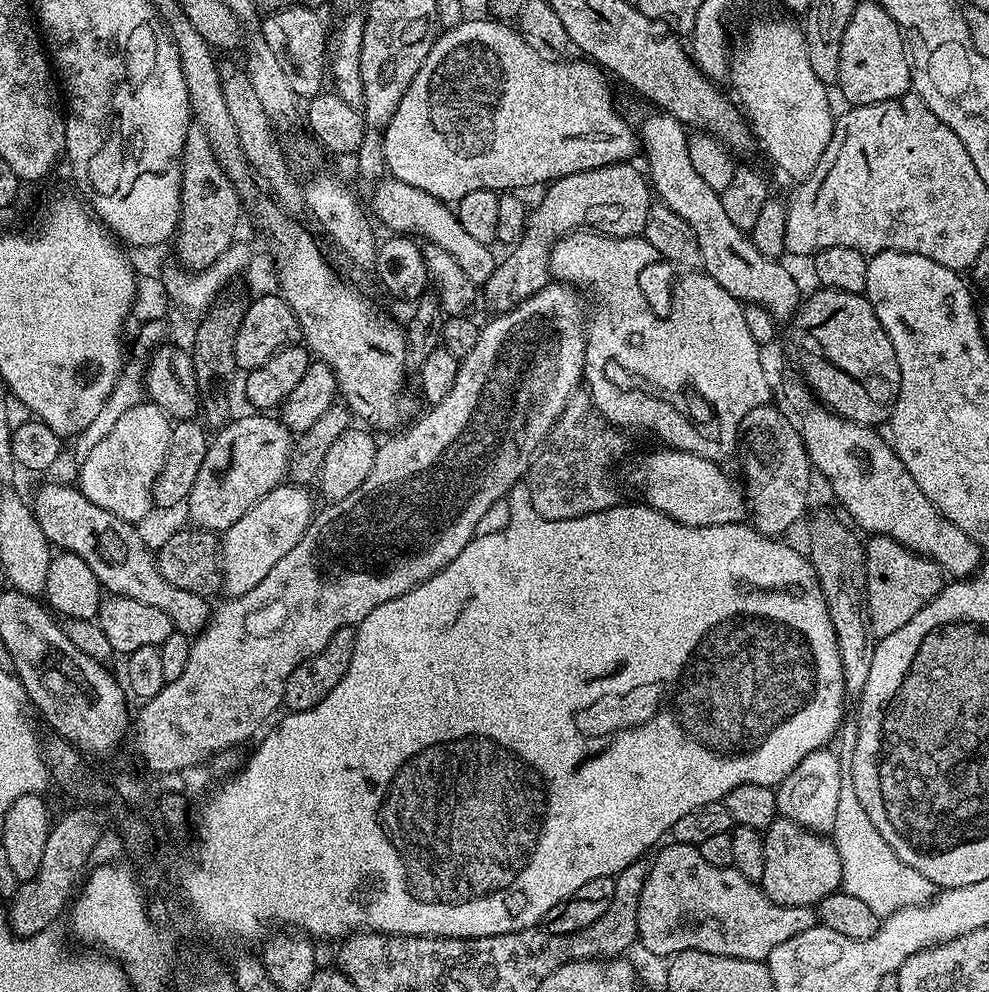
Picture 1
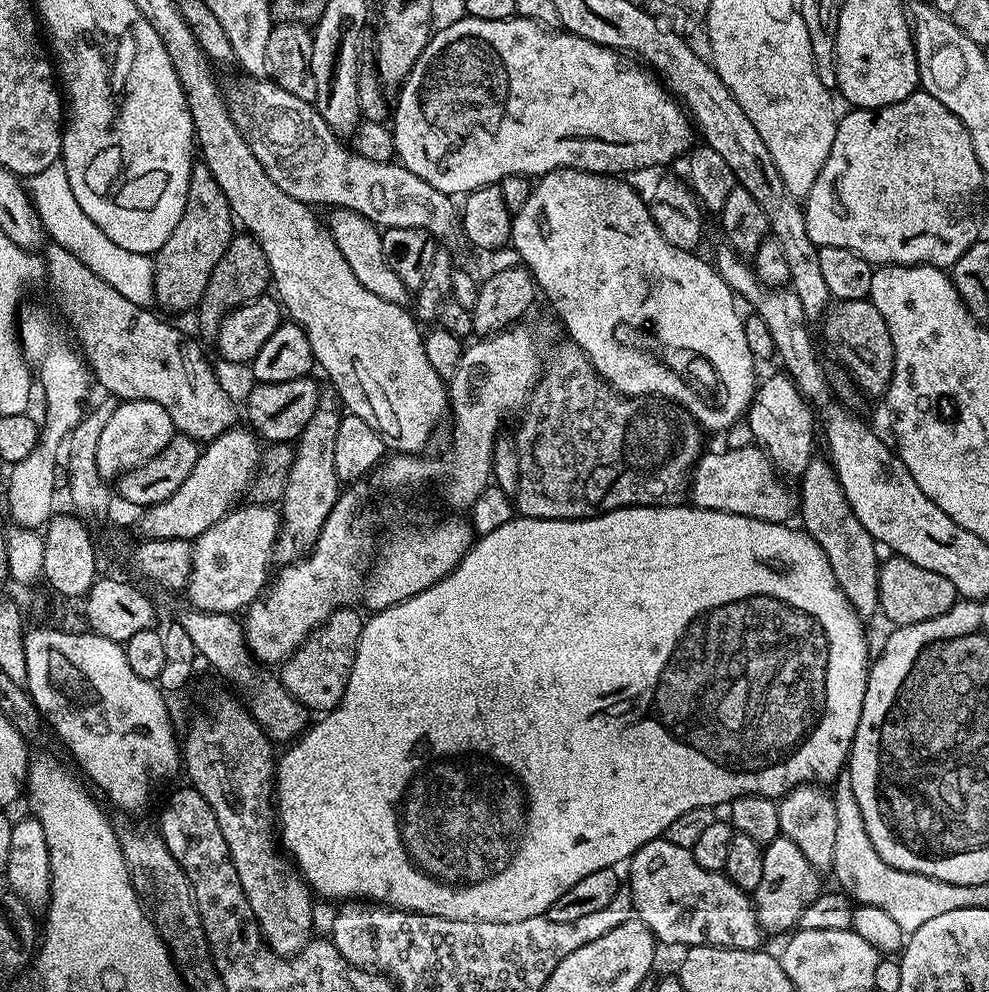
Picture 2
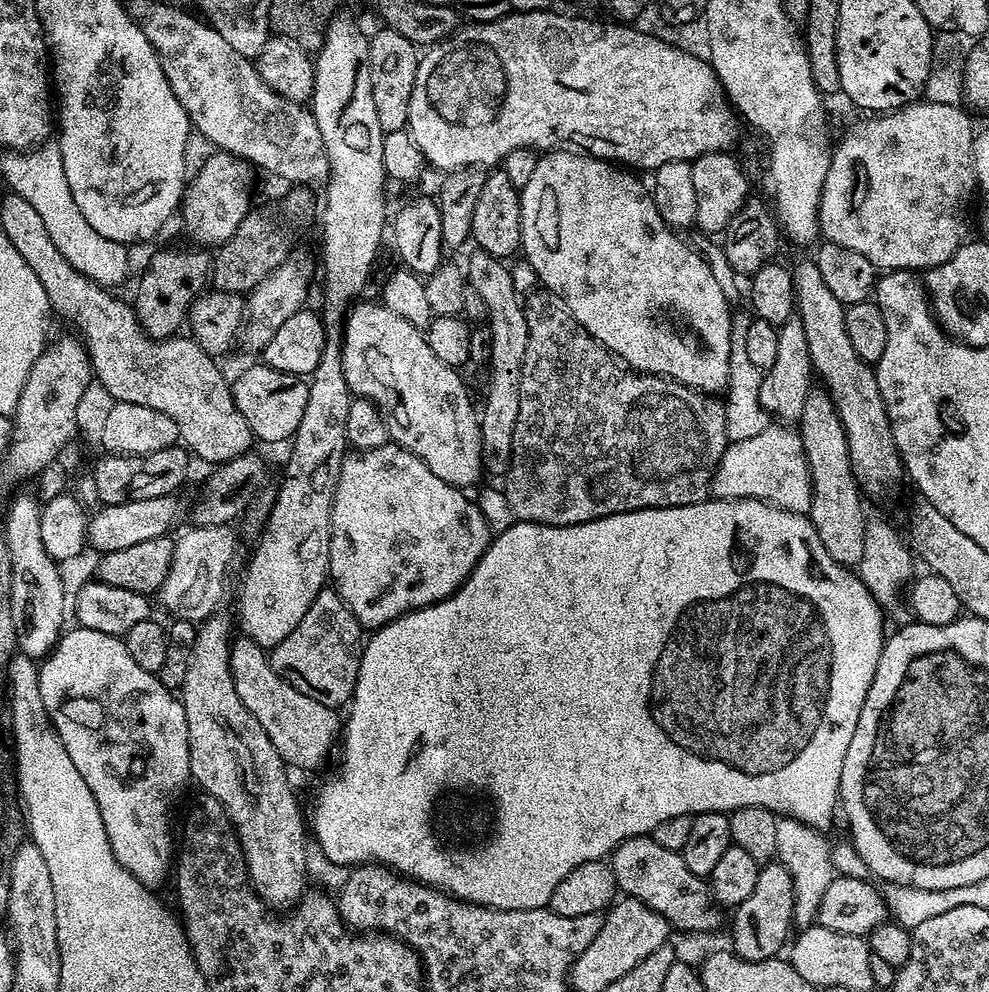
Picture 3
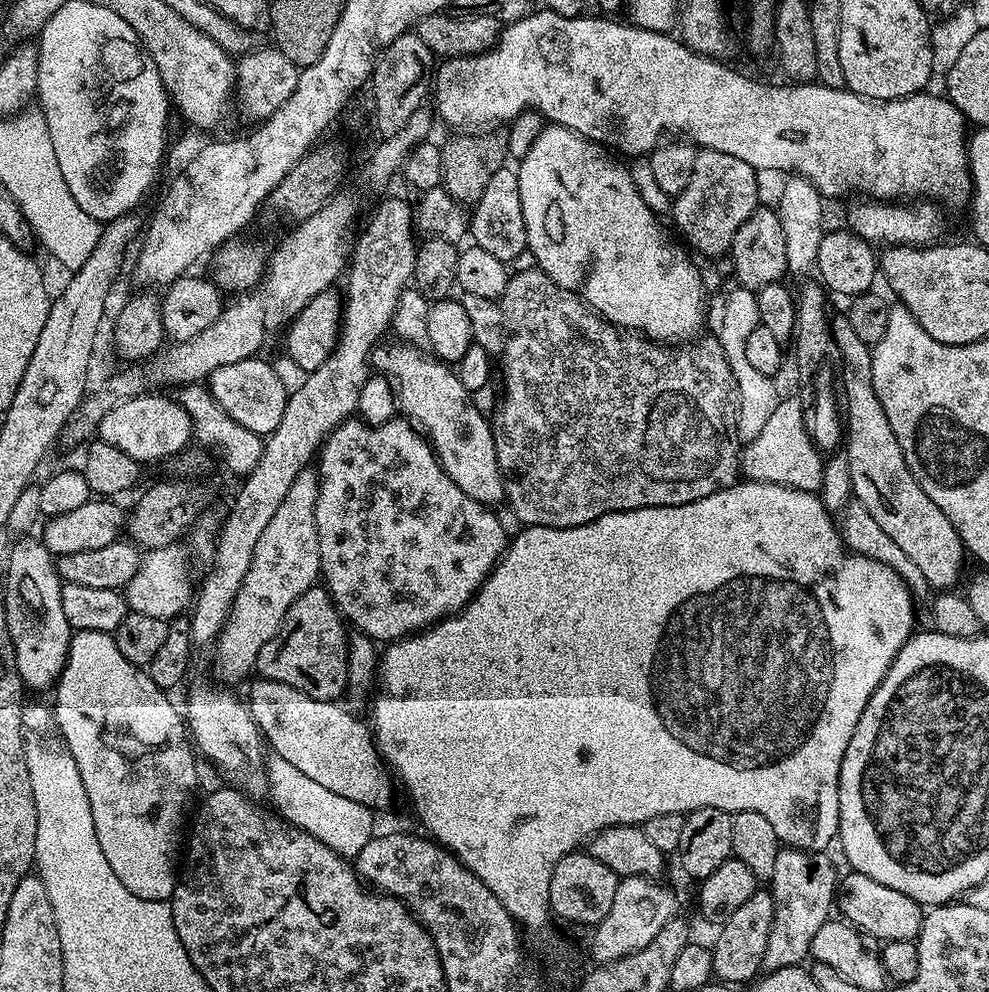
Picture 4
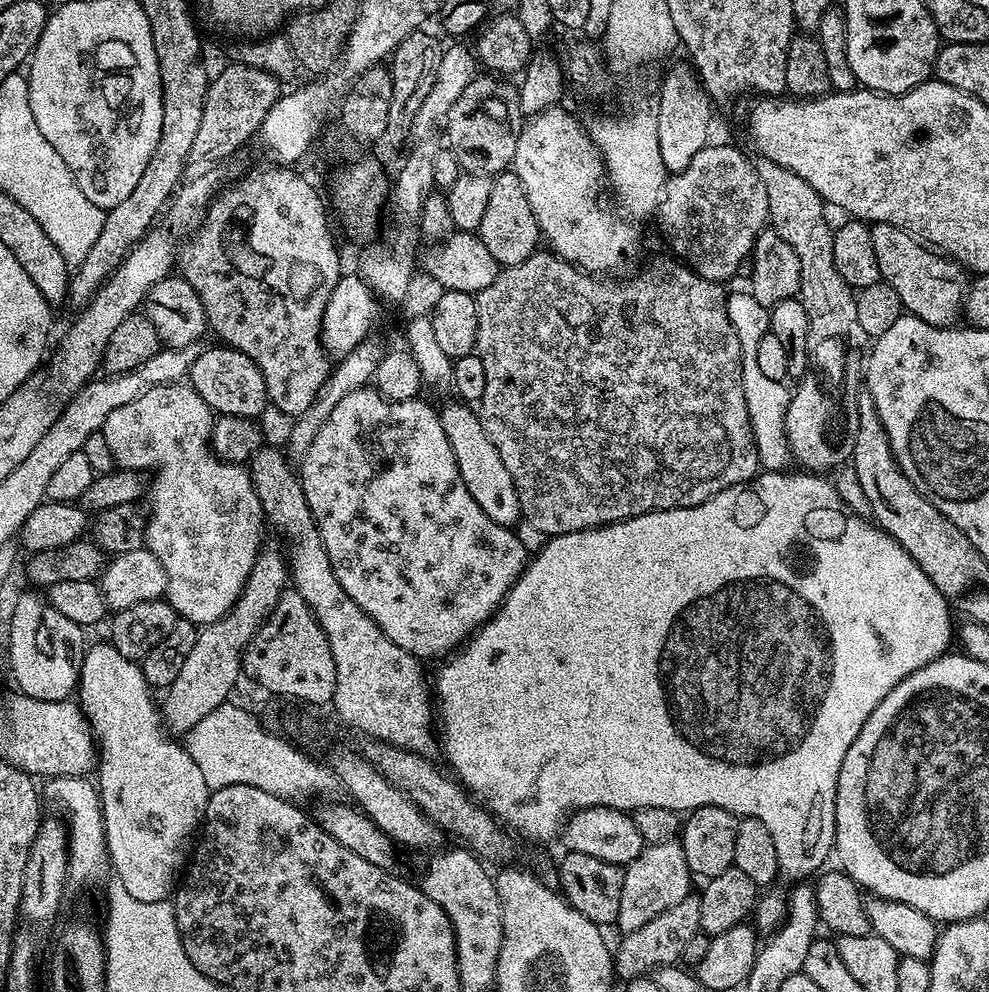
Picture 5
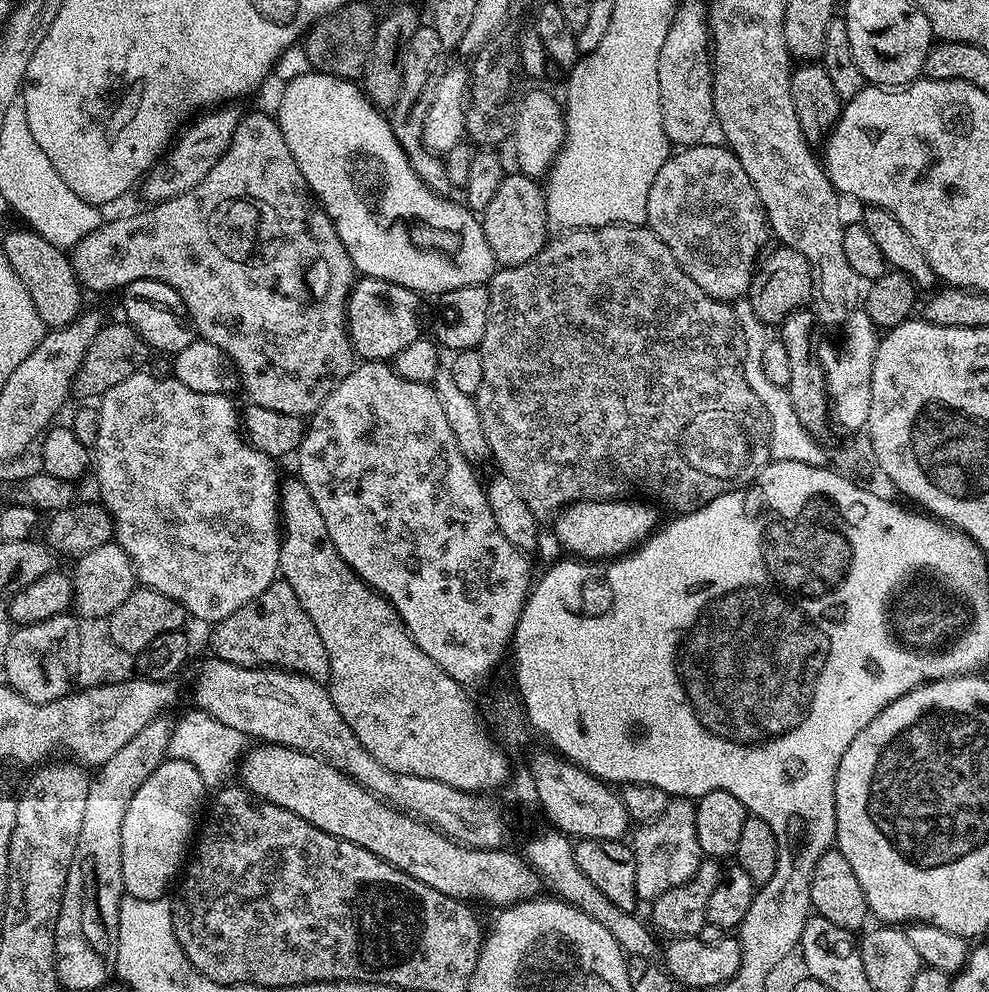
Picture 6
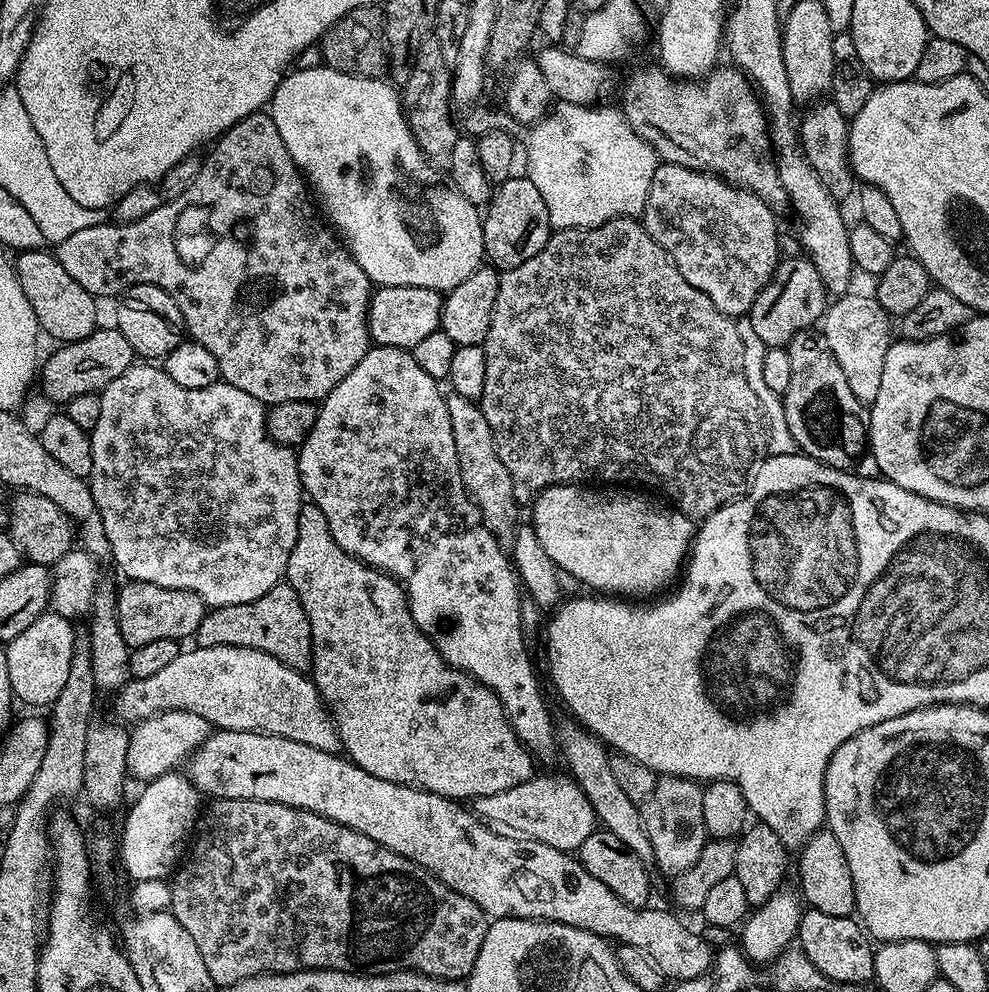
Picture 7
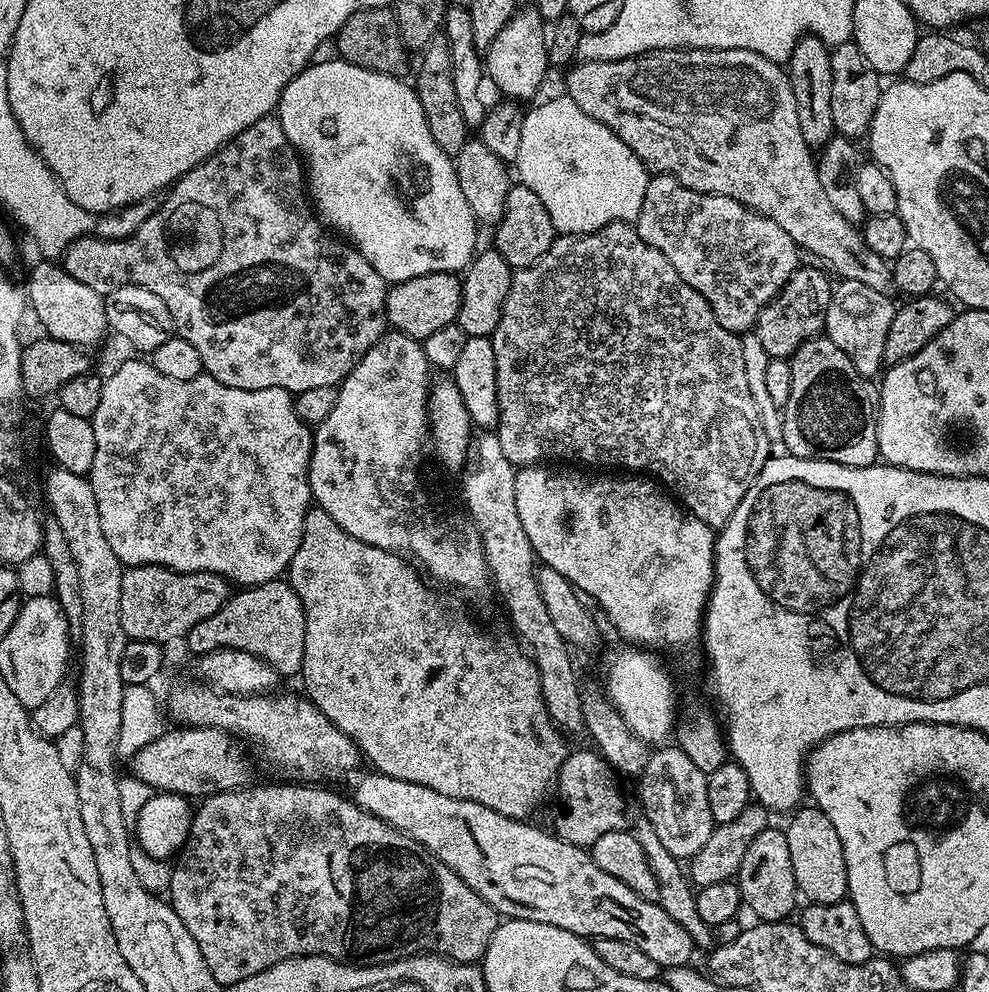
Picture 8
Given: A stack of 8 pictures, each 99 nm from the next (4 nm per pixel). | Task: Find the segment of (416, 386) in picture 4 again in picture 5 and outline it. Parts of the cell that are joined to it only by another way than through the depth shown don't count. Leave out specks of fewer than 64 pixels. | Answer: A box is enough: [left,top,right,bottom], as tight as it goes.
[439,402,521,528]

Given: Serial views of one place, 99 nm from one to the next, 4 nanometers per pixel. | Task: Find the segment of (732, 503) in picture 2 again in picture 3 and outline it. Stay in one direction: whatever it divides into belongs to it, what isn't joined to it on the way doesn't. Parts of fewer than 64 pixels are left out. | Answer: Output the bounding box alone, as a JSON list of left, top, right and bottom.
[710,422,812,514]

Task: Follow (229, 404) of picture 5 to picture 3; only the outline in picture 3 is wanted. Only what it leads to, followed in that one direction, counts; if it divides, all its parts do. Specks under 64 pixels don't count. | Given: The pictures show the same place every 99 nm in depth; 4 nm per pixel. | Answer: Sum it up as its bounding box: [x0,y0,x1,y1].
[230,362,308,444]

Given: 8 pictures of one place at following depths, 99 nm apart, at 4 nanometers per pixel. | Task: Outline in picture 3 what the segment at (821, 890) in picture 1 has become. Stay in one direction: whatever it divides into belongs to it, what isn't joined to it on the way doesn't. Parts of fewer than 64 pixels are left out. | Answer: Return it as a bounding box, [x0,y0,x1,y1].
[731,862,794,962]

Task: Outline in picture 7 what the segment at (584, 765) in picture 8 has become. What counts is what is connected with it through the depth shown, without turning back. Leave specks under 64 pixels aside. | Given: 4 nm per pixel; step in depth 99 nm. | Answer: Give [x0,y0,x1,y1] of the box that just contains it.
[471,775,598,854]

